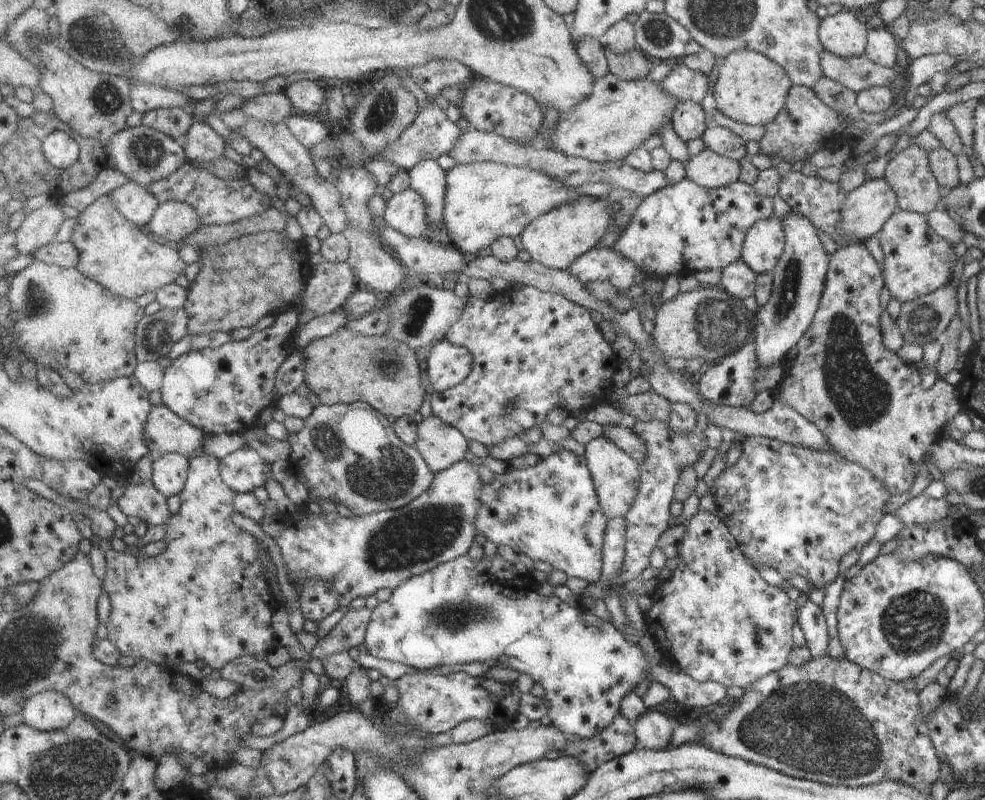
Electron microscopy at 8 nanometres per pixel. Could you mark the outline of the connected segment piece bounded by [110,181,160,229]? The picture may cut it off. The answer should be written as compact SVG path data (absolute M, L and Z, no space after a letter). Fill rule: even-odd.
M133 181L117 188L110 196L113 196L121 214L142 229L147 229L151 224L160 205L153 193Z

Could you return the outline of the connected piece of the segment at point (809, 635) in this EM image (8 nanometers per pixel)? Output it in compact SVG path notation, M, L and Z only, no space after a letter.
M807 597L803 606L797 609L796 622L803 633L804 645L809 650L811 658L821 658L827 655L827 642L830 636L825 630L826 624L821 607L815 605Z

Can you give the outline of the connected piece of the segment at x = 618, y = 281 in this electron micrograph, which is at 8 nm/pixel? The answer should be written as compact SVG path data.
M597 246L575 260L573 268L568 270L581 282L611 282L621 292L629 292L633 285L645 278L641 268L629 260L629 256L623 256L615 248Z

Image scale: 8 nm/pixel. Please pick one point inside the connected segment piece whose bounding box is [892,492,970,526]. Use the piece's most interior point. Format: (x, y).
(921, 508)

